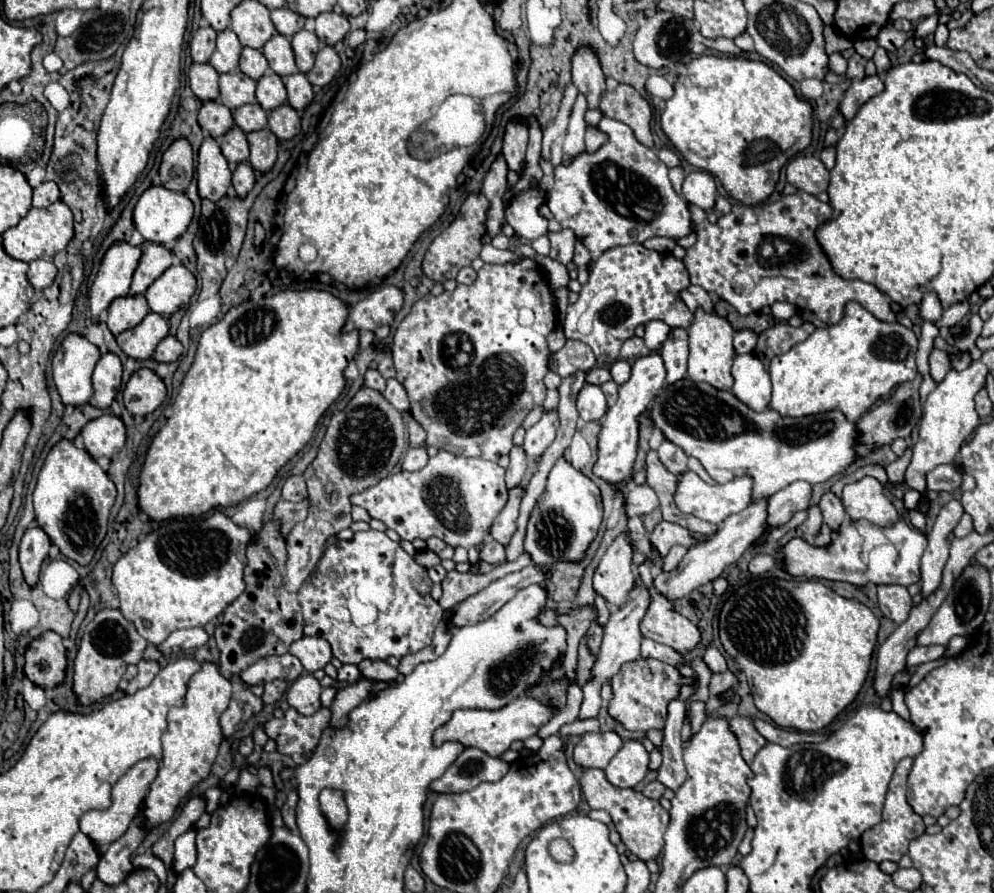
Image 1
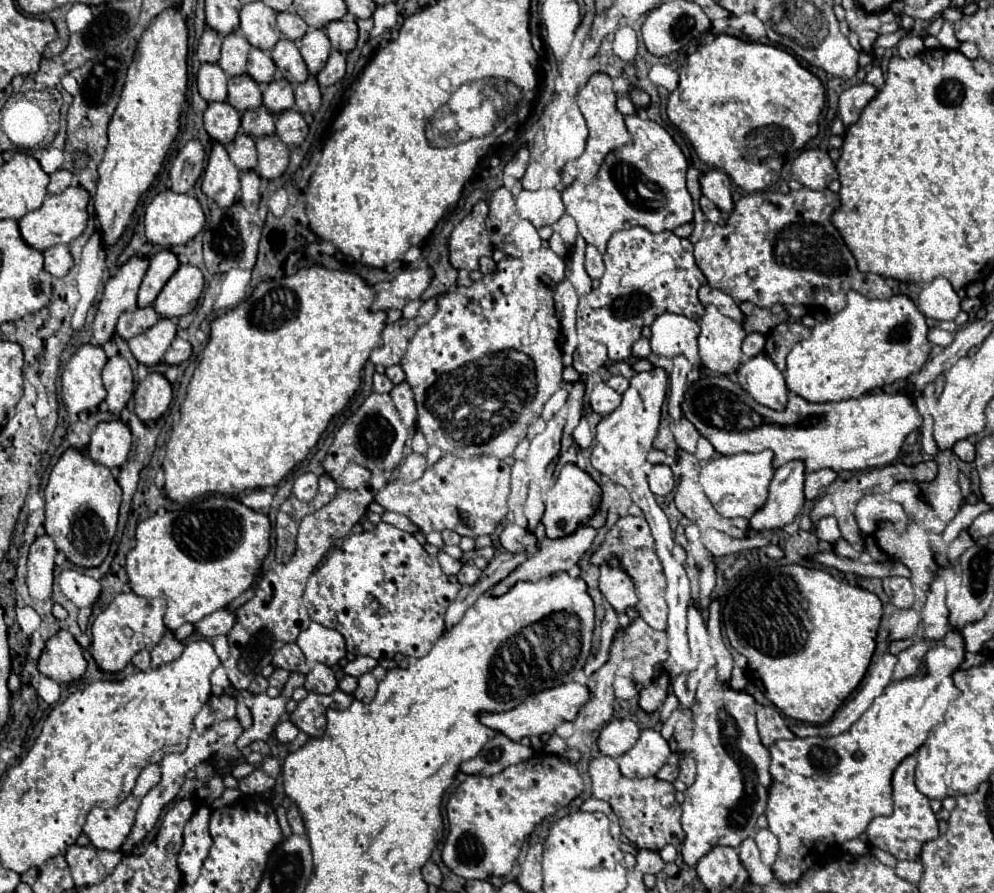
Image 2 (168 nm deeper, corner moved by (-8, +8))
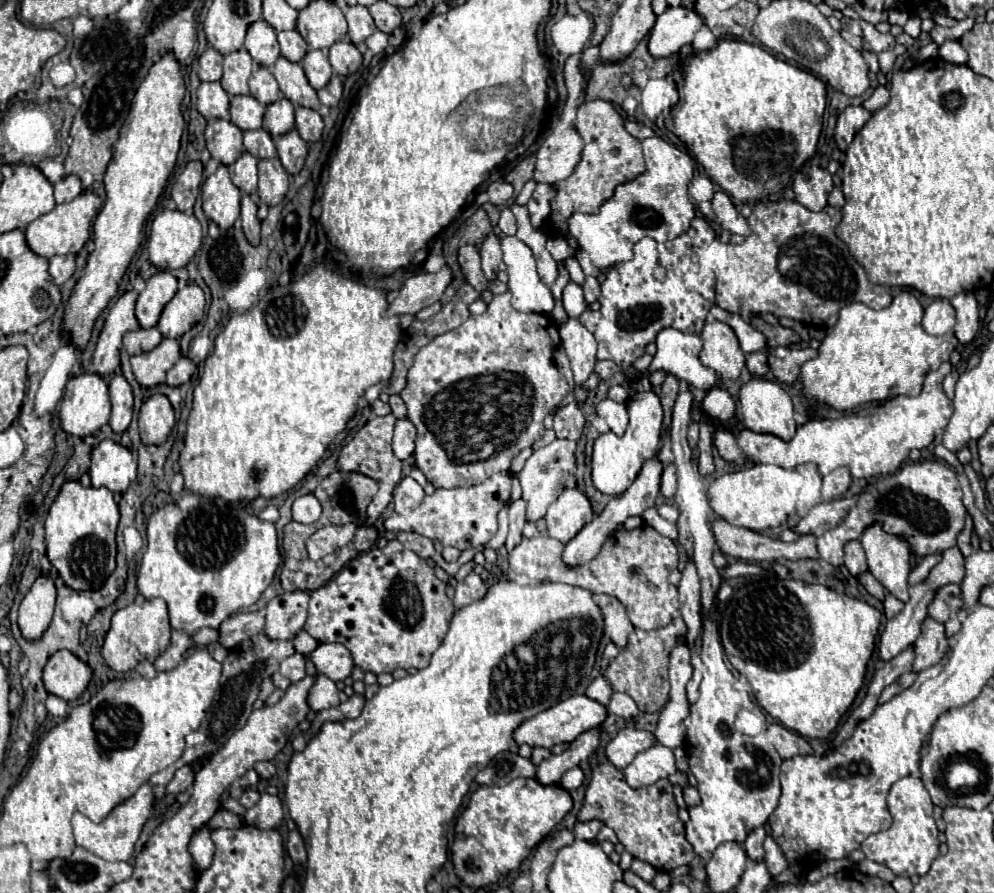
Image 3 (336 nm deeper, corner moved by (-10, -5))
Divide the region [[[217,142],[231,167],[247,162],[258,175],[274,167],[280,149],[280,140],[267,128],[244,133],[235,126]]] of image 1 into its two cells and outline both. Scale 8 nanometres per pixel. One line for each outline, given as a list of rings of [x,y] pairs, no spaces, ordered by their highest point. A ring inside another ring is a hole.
[[[232,127],[232,129],[227,131],[226,135],[223,135],[217,142],[222,151],[222,155],[226,157],[231,167],[248,161],[249,144],[247,133],[244,133],[244,131],[241,131],[238,127]]]
[[[267,128],[247,133],[247,140],[249,144],[247,163],[252,166],[252,169],[255,169],[258,175],[270,171],[277,160],[280,140]]]

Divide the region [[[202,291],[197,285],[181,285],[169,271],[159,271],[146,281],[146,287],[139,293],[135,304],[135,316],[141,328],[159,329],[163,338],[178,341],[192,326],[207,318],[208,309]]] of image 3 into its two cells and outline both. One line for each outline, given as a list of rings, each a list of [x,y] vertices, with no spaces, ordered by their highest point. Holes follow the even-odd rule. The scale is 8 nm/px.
[[[159,271],[139,293],[135,304],[135,316],[141,328],[155,328],[163,308],[172,300],[181,283],[169,271]]]
[[[182,284],[163,308],[158,325],[163,338],[178,341],[196,323],[206,320],[208,309],[203,290],[197,285]]]

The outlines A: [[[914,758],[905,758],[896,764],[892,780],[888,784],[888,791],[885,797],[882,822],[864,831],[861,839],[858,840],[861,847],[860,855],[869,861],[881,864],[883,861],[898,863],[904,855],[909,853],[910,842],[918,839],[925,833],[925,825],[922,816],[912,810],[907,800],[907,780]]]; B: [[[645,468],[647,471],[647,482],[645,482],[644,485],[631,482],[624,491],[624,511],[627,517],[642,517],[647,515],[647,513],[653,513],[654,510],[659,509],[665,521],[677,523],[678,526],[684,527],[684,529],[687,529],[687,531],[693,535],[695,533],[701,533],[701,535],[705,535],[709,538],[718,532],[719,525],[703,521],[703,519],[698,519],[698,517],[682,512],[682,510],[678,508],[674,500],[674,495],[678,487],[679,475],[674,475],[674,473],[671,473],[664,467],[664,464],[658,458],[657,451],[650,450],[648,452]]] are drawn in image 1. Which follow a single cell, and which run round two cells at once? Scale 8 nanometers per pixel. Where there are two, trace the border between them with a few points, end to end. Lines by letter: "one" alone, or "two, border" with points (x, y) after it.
A: one
B: two, border (646, 483), (658, 497), (658, 508)

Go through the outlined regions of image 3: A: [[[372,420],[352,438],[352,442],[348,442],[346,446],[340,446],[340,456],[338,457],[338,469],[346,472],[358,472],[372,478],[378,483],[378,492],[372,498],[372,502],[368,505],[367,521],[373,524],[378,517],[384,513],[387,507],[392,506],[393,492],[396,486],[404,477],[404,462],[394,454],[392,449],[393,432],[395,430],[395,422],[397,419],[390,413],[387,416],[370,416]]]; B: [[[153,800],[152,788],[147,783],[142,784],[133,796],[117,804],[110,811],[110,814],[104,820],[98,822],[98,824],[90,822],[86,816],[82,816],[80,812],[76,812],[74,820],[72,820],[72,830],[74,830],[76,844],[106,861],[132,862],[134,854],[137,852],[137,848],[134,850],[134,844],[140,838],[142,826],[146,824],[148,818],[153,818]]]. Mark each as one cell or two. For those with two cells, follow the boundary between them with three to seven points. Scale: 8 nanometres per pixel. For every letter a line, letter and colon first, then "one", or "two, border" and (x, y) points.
A: one
B: one

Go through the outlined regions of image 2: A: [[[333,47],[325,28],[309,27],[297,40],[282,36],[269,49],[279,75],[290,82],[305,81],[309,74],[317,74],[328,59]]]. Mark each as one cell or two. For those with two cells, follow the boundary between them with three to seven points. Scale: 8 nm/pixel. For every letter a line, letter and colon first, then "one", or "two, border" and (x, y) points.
A: two, border (295, 40), (295, 45), (309, 73)

